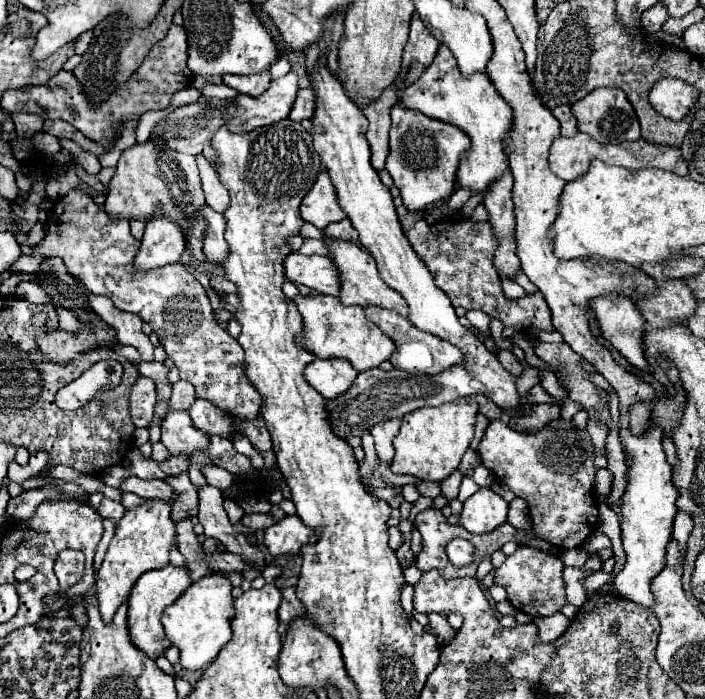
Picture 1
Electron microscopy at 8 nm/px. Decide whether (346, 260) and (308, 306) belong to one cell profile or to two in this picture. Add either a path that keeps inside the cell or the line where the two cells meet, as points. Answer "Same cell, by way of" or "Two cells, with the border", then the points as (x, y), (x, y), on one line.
Two cells, with the border (338, 296), (338, 299), (344, 305), (359, 305), (363, 308)

